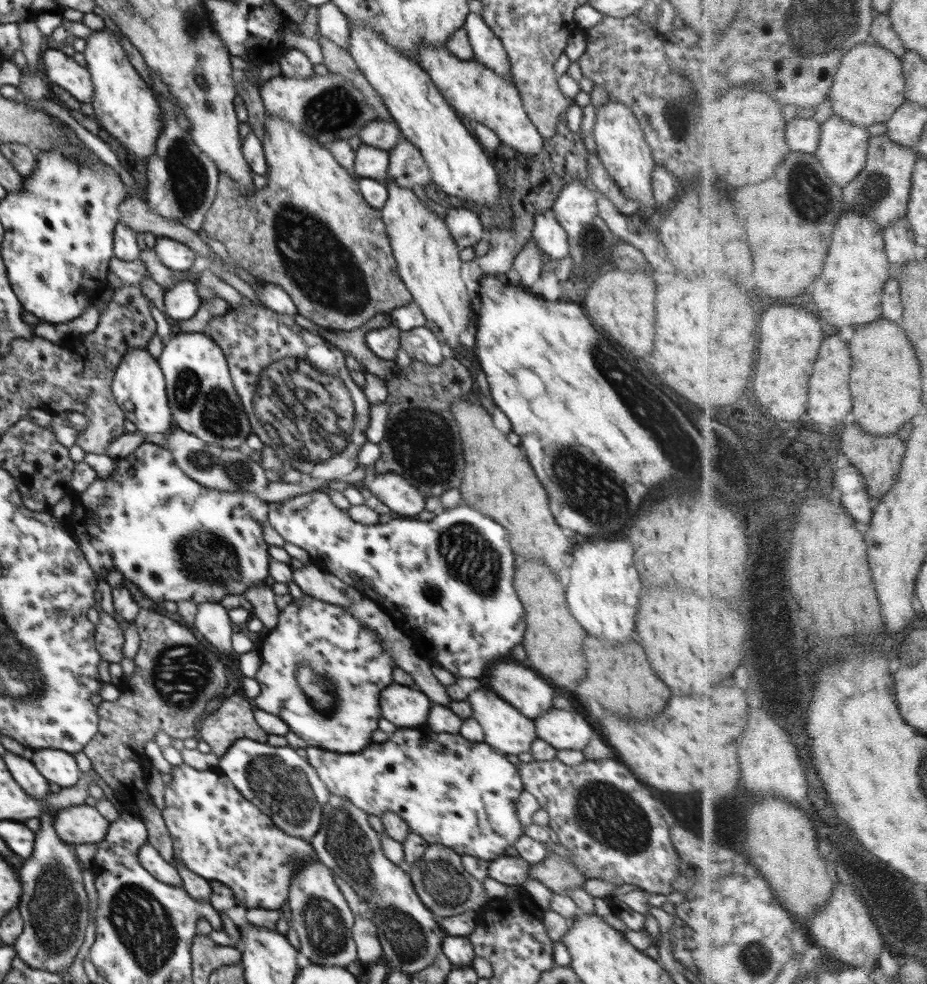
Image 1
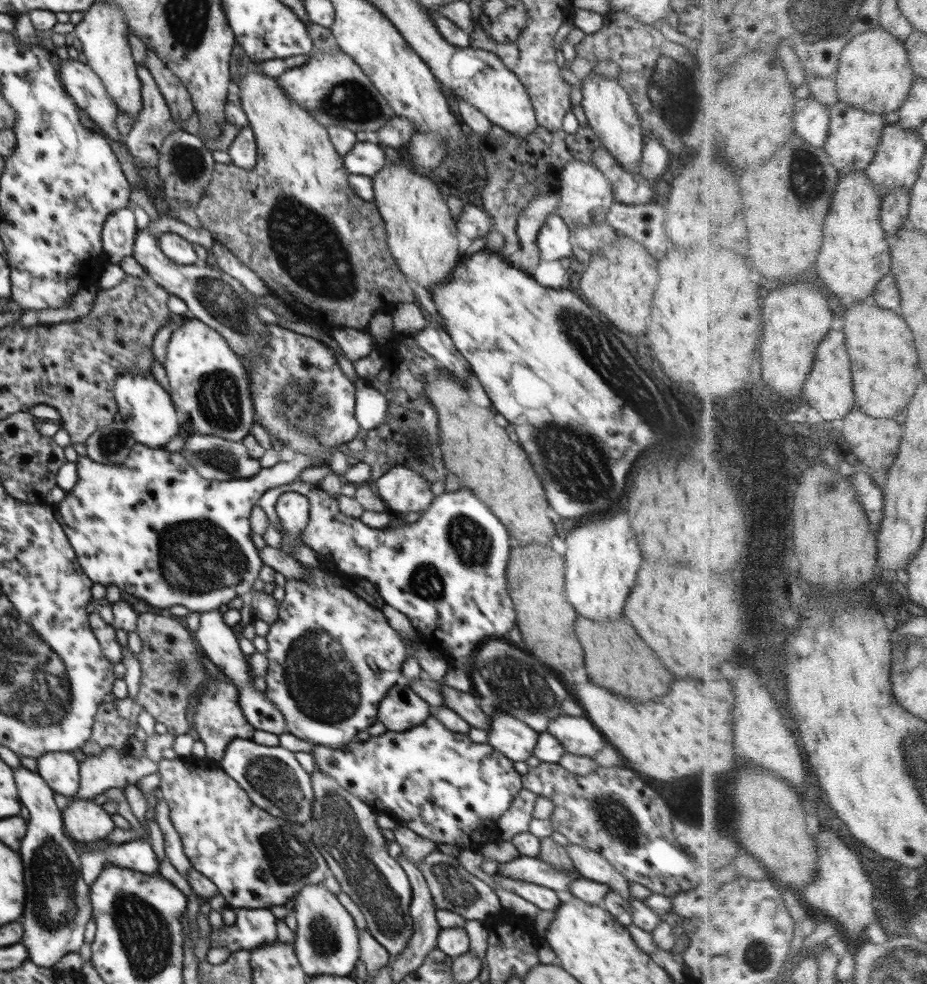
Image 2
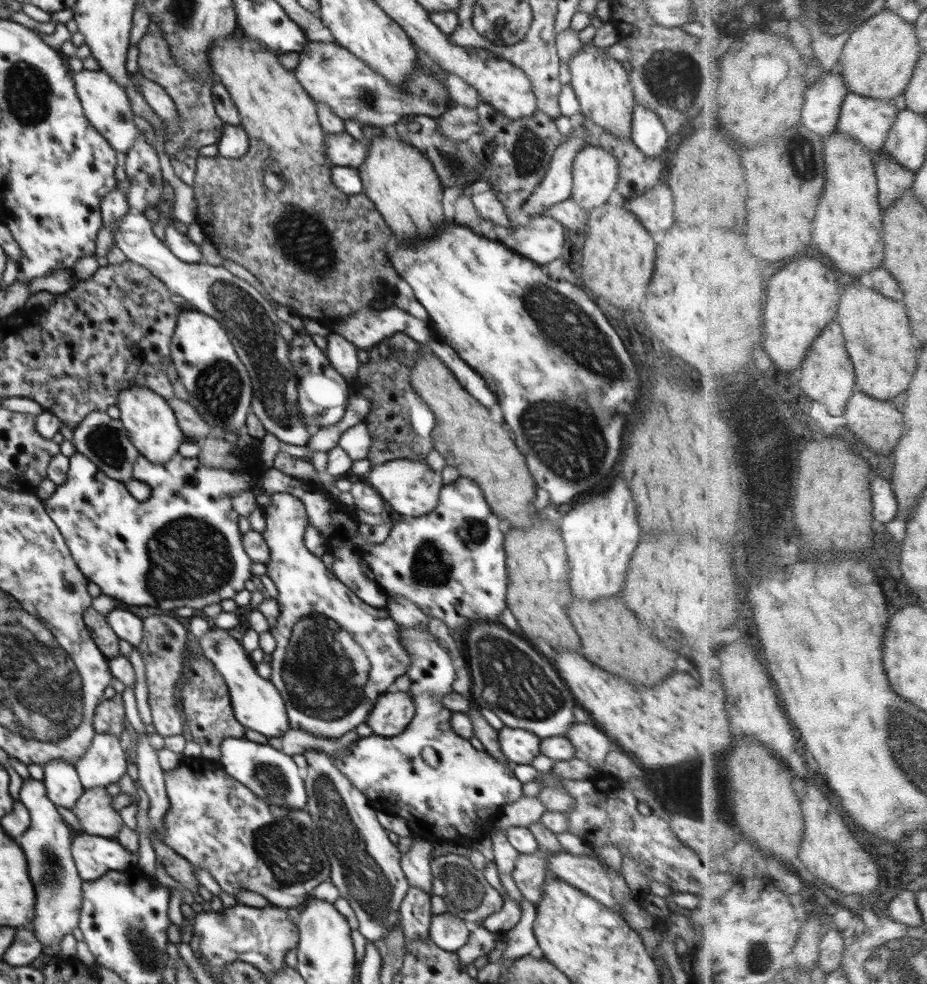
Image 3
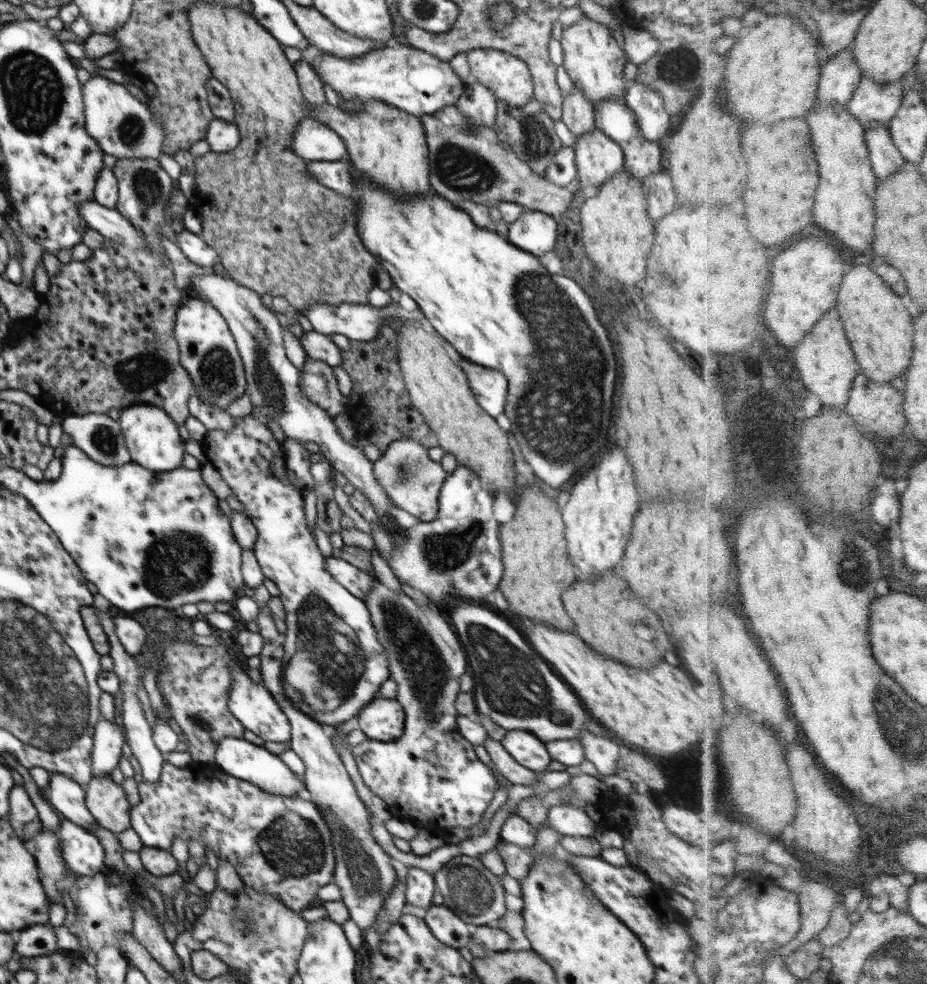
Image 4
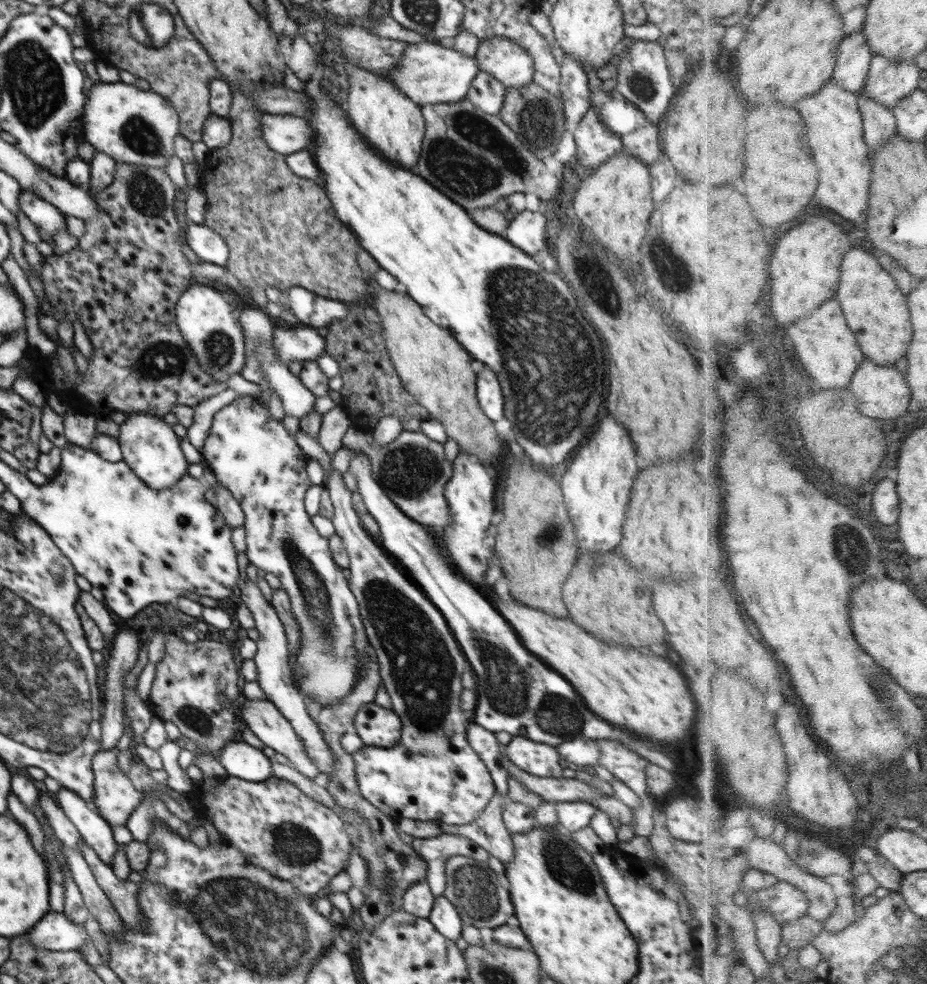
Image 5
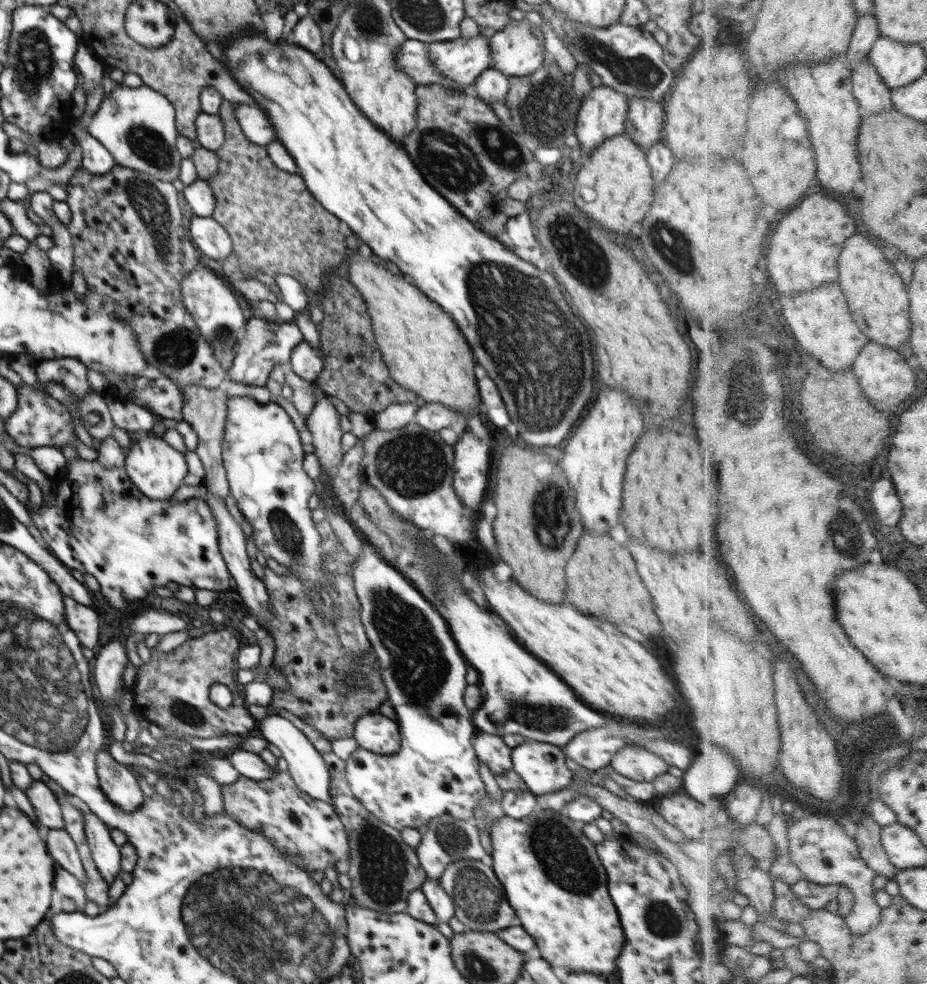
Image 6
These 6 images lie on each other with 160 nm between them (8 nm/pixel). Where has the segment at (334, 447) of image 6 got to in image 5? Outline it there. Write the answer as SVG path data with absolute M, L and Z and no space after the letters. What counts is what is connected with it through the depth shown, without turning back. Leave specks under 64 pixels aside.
M333 468L330 477L326 476L324 486L329 490L335 508L331 518L335 533L344 542L350 556L349 588L356 597L361 622L377 656L382 684L391 698L393 711L403 724L401 739L394 747L369 747L363 744L352 753L361 795L394 822L407 818L446 825L470 824L486 808L496 791L487 766L467 741L470 718L461 709L460 696L464 690L461 678L470 668L470 663L466 662L463 650L438 608L411 578L396 568L395 561L362 526L353 507L353 492L345 485L343 475Z

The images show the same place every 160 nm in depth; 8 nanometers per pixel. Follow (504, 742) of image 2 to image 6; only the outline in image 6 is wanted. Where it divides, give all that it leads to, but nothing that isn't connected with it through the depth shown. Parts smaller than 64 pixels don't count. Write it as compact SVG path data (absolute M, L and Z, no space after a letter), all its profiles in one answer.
M528 740L511 748L514 772L522 777L529 790L535 795L558 792L571 784L574 774L567 767L566 758L563 748L538 741Z

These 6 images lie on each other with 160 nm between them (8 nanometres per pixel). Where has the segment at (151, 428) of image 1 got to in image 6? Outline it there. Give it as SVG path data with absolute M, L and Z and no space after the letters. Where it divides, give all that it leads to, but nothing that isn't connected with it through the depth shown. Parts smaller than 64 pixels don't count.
M151 430L145 432L139 440L131 441L124 467L128 478L139 488L139 491L152 500L172 498L176 490L183 485L188 472L184 453L170 446L164 440L163 434L157 435Z

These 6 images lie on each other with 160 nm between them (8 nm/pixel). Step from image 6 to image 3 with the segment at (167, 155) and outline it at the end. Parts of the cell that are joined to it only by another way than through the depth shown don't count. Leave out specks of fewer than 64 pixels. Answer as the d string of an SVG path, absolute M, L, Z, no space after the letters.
M83 69L81 72L73 73L73 78L74 84L76 84L76 95L90 125L122 157L132 148L132 144L136 142L138 134L141 133L134 124L135 114L131 110L125 90L101 70L90 71Z

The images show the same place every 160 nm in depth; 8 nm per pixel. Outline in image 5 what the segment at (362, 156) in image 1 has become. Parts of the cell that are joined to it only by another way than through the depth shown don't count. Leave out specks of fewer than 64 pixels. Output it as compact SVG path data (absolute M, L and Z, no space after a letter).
M263 113L262 136L272 150L280 154L294 154L301 150L311 151L314 145L314 130L306 118L288 114Z

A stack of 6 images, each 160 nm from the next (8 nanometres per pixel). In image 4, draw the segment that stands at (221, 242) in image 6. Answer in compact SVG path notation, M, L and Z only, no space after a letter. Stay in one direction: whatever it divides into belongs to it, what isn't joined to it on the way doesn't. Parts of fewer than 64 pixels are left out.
M183 229L177 234L176 242L182 254L194 264L207 268L220 262L216 247L213 244L206 244L206 241L201 239L201 235Z

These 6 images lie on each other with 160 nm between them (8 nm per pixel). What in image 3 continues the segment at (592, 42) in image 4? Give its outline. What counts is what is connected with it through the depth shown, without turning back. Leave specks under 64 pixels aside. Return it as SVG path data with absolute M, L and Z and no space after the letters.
M584 44L584 49L576 53L569 62L571 86L580 103L580 111L585 118L590 118L595 125L612 133L620 139L631 139L632 119L635 106L634 92L630 85L629 73L620 61L605 55L606 48Z

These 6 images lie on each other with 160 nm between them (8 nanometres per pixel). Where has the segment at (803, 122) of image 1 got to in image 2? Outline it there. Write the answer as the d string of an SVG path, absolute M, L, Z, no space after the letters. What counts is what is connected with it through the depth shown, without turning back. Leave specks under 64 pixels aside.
M814 96L798 99L795 112L798 135L804 136L814 147L825 148L830 139L831 109L832 106L818 102Z

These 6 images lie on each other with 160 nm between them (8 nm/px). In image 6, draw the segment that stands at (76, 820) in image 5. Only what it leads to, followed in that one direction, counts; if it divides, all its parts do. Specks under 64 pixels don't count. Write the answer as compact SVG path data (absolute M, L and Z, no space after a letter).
M71 796L69 801L77 806L84 817L84 830L95 865L102 878L111 885L122 874L121 852L113 841L110 829L78 797Z

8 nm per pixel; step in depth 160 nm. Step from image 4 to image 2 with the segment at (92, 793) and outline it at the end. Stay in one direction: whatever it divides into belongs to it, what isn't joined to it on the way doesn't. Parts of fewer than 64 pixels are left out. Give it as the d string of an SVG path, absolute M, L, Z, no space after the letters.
M92 799L70 800L67 808L61 811L65 832L74 840L85 843L106 838L115 825L110 813Z

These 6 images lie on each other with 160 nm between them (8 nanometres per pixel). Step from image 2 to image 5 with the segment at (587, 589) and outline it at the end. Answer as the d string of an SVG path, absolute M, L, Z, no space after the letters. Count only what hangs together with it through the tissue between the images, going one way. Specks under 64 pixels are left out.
M606 414L590 440L574 454L566 474L562 476L562 492L564 500L568 500L566 508L576 528L580 554L608 552L620 544L622 524L626 520L626 508L636 474L636 452L630 438L626 430Z

